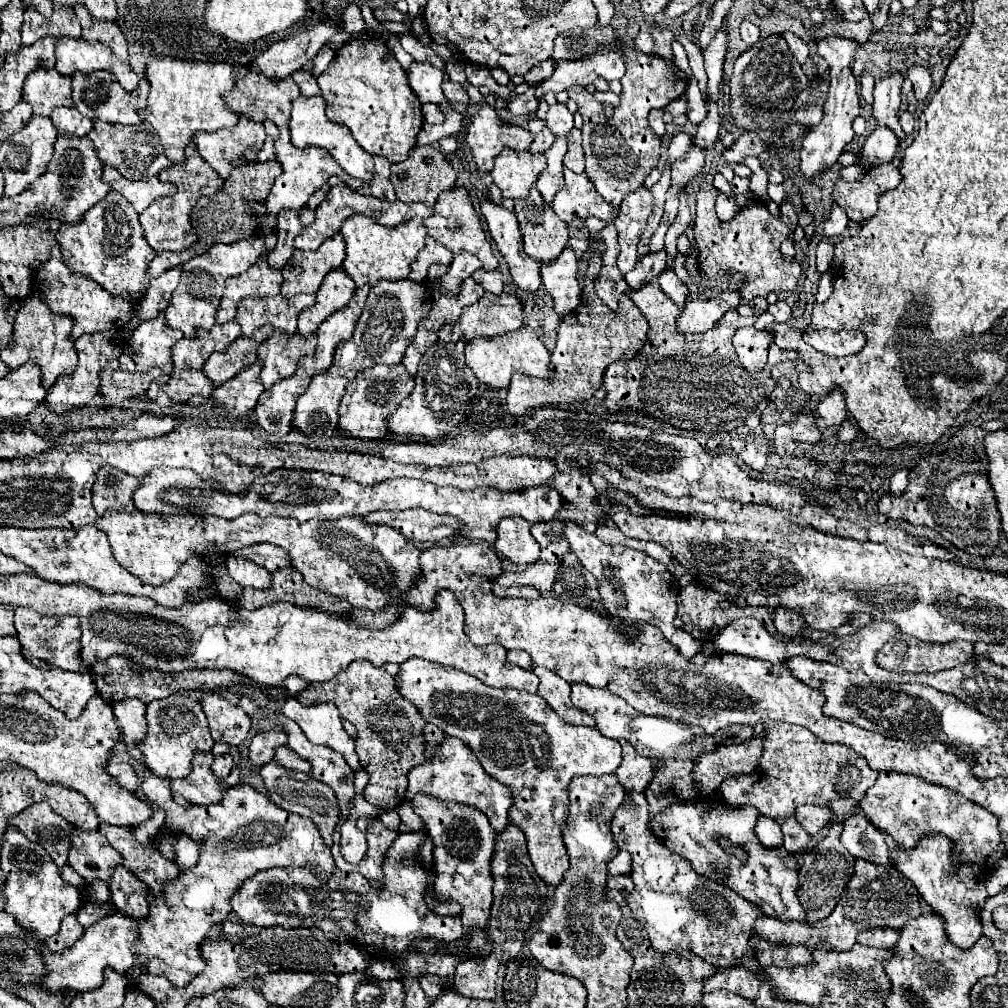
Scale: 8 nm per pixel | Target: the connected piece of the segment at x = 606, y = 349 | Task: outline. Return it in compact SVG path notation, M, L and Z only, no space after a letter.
M592 252L588 259L588 268L583 278L583 294L581 304L575 312L561 318L557 330L557 346L551 354L551 378L535 378L517 372L511 378L509 392L507 392L507 408L511 414L521 416L531 408L537 406L567 406L571 402L581 402L591 398L603 384L605 368L615 360L633 358L635 352L645 344L649 322L643 318L641 310L635 302L621 294L619 310L609 310L594 291L594 279L602 268L602 256L599 252Z

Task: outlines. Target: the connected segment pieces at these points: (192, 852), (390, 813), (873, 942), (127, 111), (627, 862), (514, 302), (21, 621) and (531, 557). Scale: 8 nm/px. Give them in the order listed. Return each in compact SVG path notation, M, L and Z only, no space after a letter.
M173 832L173 846L175 846L175 864L183 870L195 868L205 844L191 840L191 836L185 836L183 832Z
M383 810L379 814L379 820L385 824L385 828L393 830L393 832L399 832L399 826L401 826L401 816L397 810Z
M873 928L865 930L857 936L857 944L863 946L873 946L873 948L893 948L899 940L899 932L891 928Z
M107 70L99 72L75 72L73 74L73 104L81 114L87 114L89 118L99 118L103 122L119 122L119 124L141 124L143 118L137 114L139 108L147 104L149 94L149 82L141 80L139 88L135 92L127 92L121 88L121 84L115 80L115 74Z
M619 850L619 854L607 864L609 868L609 876L617 876L617 874L631 874L631 856L625 850Z
M485 292L481 296L481 300L477 300L475 304L463 308L463 314L457 322L453 324L445 324L439 330L439 340L443 342L457 342L461 340L461 336L465 336L467 340L475 338L475 336L497 336L503 332L511 332L511 330L519 330L523 326L523 304L515 294L491 294Z
M29 608L15 610L15 628L19 642L23 644L23 656L31 660L31 664L55 664L59 668L81 672L79 668L79 620L75 618L45 618Z
M503 518L497 526L495 550L513 564L533 564L539 560L541 548L529 528L531 524L523 518Z

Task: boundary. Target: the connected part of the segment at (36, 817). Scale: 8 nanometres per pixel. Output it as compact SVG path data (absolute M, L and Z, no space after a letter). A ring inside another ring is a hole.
M47 802L25 808L21 814L11 818L11 824L17 826L31 842L41 844L59 868L67 864L67 852L71 848L69 838L75 826L55 814Z

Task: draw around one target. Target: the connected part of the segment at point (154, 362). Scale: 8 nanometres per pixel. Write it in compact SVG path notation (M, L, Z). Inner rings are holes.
M159 312L157 318L139 324L123 352L133 359L139 372L147 372L153 366L163 368L163 372L171 372L171 348L181 338L183 332L173 330L163 320L163 312Z

